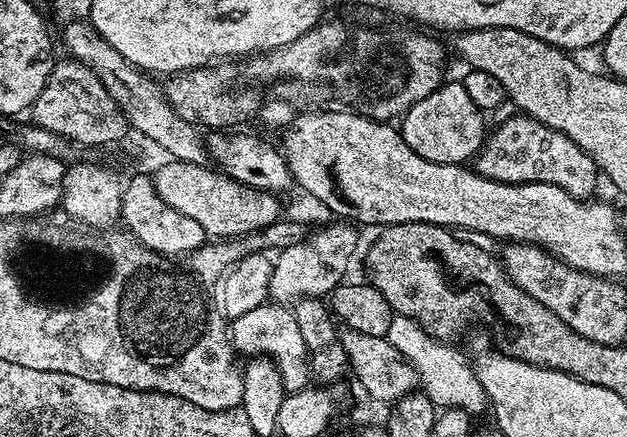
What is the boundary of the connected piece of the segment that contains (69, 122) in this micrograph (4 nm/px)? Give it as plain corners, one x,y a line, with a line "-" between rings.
74,59
58,60
47,79
47,87
39,91
31,110
32,124
47,131
55,131
66,142
77,145
113,145
124,142
127,122
115,99
104,89
100,78
82,62

